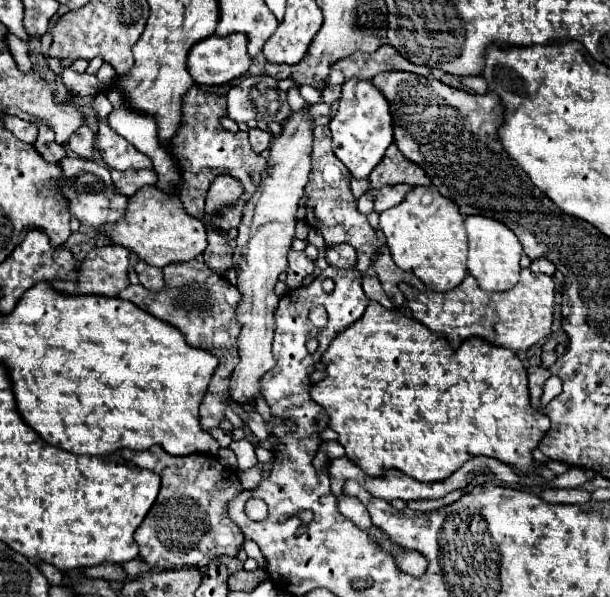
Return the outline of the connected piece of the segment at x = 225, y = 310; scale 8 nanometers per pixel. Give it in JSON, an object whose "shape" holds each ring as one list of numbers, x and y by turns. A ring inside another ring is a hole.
{"shape":[[202,261,174,263,174,265,164,267,164,281,166,281,166,287,158,293,148,291,142,285,130,285,130,287,122,289,122,293,118,293,118,297,134,303,140,309,152,313,154,317,174,325,176,329,180,329,184,333,186,341,192,347,204,349,218,357,218,361,220,361,218,369,214,371,214,377,208,385,208,391,200,405,202,429,210,431,210,429,218,427,220,421,224,419,224,409,228,407,228,401,230,401,230,395,228,395,230,373,234,371,234,367,240,361,238,349,236,349,236,337,240,333,240,325,236,321,236,305,238,305,240,293,222,275,216,275,214,271,206,269],[192,271,196,275,192,275]]}

